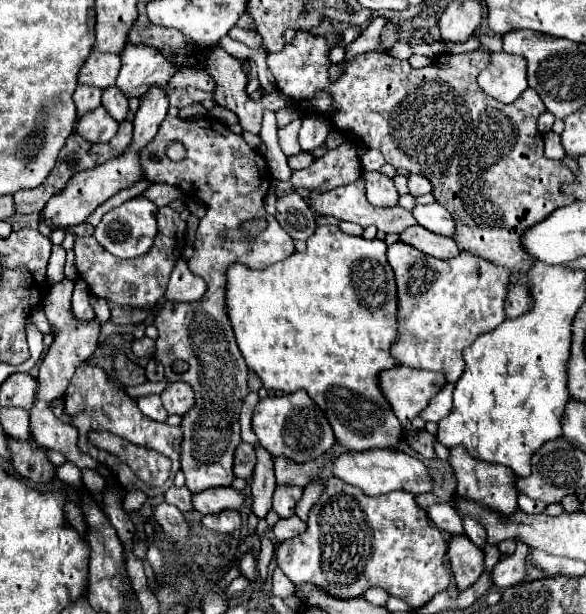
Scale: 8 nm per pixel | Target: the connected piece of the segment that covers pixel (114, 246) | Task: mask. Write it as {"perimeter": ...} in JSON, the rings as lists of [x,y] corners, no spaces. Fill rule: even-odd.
{"perimeter":[[[134,197],[134,199],[126,201],[126,203],[122,203],[120,207],[108,211],[102,217],[102,221],[96,225],[94,237],[96,237],[96,241],[100,241],[100,245],[106,251],[110,251],[112,255],[116,255],[120,259],[140,257],[154,243],[154,237],[156,237],[156,213],[158,213],[158,207],[152,201],[148,201],[146,197]]]}

